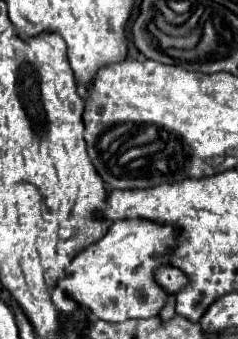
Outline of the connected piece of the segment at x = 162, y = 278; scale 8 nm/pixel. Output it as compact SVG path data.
M167 265L157 271L157 283L163 289L167 289L169 293L177 293L189 283L189 277L185 277L185 273L181 273L181 269Z

